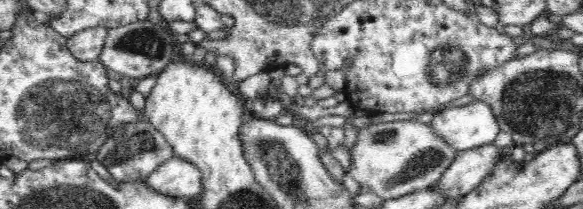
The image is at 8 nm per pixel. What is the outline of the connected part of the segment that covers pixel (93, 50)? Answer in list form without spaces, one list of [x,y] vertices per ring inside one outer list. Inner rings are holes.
[[[96,26],[68,36],[67,47],[80,62],[98,61],[110,28]]]

